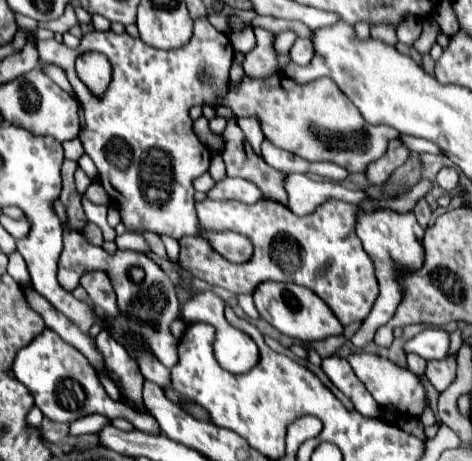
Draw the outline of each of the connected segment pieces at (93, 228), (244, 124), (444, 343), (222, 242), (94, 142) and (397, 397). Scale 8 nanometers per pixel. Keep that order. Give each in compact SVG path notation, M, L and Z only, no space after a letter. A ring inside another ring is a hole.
M88 222L81 230L88 242L95 246L102 246L104 240L101 229L94 223Z
M241 117L241 119L237 119L237 123L239 123L239 127L243 129L243 133L245 133L245 139L251 143L251 147L255 149L255 153L259 153L259 147L261 147L261 141L263 141L263 133L261 133L261 127L257 125L257 117Z
M427 327L405 343L407 353L417 353L423 359L445 359L449 353L449 333L441 327Z
M221 231L209 233L207 237L211 239L211 246L215 251L233 263L245 263L253 253L253 245L249 243L249 239L239 233Z
M199 17L199 19L195 19L195 29L193 29L193 37L191 37L189 45L185 45L183 49L173 49L173 51L153 49L153 47L145 45L141 39L133 39L133 37L127 35L127 33L117 35L117 33L113 33L113 31L91 31L91 33L83 35L81 45L79 45L77 49L69 49L69 47L65 47L63 43L59 43L59 41L55 41L55 39L51 39L51 41L39 41L39 43L37 43L37 49L39 49L39 57L41 57L43 61L55 63L55 65L59 65L59 67L65 69L65 73L67 73L67 77L69 77L69 81L71 81L77 97L81 99L81 103L83 103L83 107L85 107L85 129L83 129L83 133L79 135L79 139L81 139L81 143L83 143L83 147L85 147L85 153L87 153L87 155L93 155L93 163L95 163L97 169L99 169L99 181L101 181L101 185L103 185L109 198L115 199L119 204L121 221L127 230L137 233L149 231L158 235L167 235L176 240L181 239L183 235L195 235L195 233L199 233L197 215L195 215L195 199L193 199L195 189L193 189L191 181L209 169L211 153L209 153L209 149L197 139L197 135L193 133L193 119L189 117L189 107L191 107L191 105L197 105L197 103L215 105L215 103L227 93L227 87L229 87L229 67L231 67L231 61L233 61L233 47L231 47L229 37L227 37L225 33L217 31L217 29L207 21L207 17ZM87 51L103 53L103 55L107 55L107 59L111 61L113 77L111 77L111 83L109 83L107 91L103 93L103 97L95 97L95 95L91 93L91 89L79 79L79 75L77 75L77 71L75 71L75 59L77 59L81 53L87 53Z
M351 353L347 357L349 365L353 367L355 375L359 377L359 381L365 385L365 389L373 395L373 399L382 407L393 405L395 411L401 415L421 415L423 407L427 405L427 397L425 397L425 389L419 381L419 377L415 377L415 373L411 373L405 367L399 367L397 363L393 363L387 357L381 355L373 355L373 353Z

